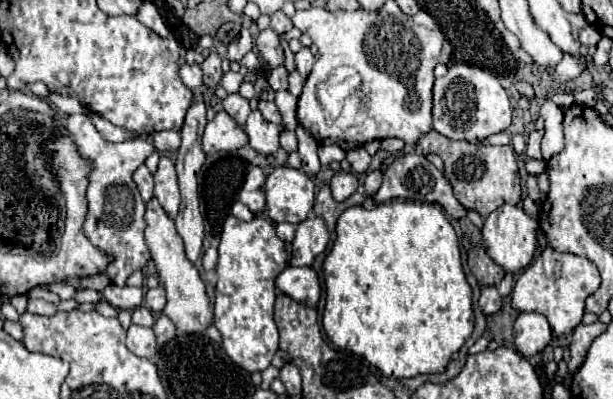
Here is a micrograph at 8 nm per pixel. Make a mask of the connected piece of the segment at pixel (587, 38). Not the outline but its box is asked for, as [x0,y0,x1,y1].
[579,26,597,46]

